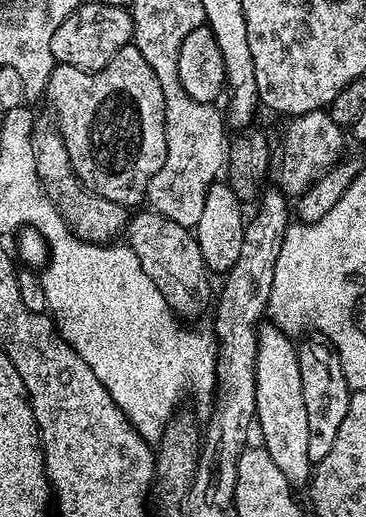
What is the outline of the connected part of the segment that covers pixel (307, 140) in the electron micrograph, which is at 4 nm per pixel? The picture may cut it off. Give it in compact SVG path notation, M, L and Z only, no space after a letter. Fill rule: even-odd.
M320 110L318 112L306 112L300 116L290 117L286 121L287 124L283 128L283 137L280 138L279 154L277 150L277 159L273 164L273 178L280 192L288 198L298 198L324 175L334 164L339 163L343 152L343 136L345 136L344 129L337 126L337 122L333 122L333 118L326 111Z

